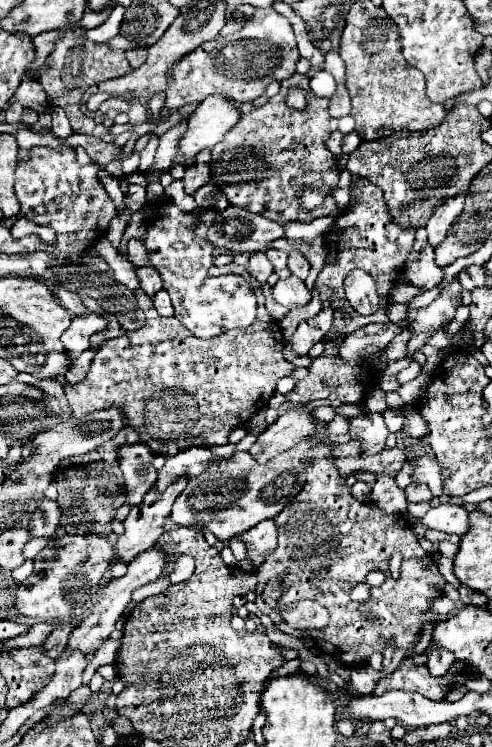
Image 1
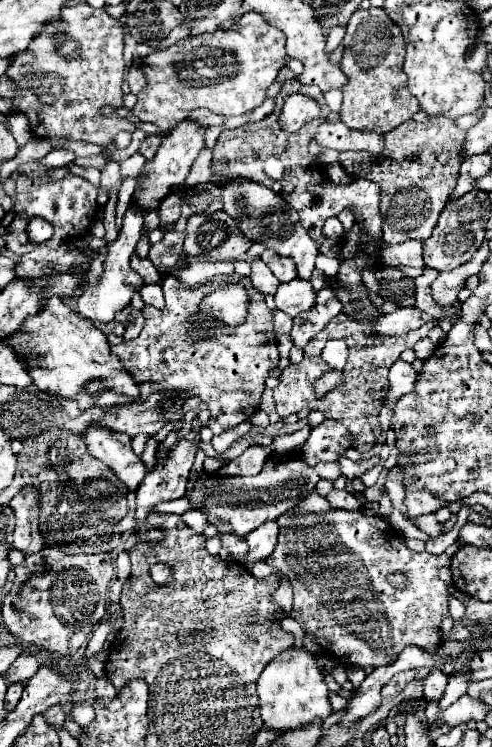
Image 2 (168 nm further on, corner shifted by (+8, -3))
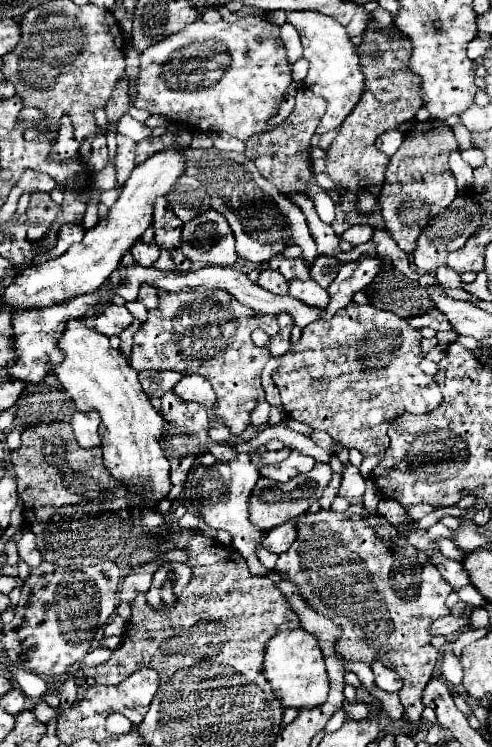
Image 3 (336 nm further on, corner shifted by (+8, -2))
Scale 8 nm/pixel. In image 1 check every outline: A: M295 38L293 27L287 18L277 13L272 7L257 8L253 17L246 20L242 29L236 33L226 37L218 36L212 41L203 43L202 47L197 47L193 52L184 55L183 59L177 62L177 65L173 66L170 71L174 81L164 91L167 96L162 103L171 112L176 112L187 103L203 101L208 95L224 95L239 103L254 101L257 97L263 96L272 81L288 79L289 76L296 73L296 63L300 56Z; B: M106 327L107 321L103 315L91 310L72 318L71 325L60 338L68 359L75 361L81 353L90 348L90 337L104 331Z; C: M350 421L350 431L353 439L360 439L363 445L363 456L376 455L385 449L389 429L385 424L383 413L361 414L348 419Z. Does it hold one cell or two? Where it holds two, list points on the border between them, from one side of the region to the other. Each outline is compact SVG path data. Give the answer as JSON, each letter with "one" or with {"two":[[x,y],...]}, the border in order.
{"A":"one","B":"one","C":"one"}

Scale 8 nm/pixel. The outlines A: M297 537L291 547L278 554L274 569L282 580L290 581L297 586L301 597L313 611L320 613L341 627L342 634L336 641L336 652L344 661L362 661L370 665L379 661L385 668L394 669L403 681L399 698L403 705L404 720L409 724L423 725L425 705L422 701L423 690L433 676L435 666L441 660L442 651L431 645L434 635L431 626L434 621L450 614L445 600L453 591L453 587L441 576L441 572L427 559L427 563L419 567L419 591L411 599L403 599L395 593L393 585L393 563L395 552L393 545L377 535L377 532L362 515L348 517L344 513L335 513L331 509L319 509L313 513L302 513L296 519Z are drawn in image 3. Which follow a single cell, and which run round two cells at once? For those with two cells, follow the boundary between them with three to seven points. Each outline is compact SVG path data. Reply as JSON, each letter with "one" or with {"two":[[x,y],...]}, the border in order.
{"A":"one"}

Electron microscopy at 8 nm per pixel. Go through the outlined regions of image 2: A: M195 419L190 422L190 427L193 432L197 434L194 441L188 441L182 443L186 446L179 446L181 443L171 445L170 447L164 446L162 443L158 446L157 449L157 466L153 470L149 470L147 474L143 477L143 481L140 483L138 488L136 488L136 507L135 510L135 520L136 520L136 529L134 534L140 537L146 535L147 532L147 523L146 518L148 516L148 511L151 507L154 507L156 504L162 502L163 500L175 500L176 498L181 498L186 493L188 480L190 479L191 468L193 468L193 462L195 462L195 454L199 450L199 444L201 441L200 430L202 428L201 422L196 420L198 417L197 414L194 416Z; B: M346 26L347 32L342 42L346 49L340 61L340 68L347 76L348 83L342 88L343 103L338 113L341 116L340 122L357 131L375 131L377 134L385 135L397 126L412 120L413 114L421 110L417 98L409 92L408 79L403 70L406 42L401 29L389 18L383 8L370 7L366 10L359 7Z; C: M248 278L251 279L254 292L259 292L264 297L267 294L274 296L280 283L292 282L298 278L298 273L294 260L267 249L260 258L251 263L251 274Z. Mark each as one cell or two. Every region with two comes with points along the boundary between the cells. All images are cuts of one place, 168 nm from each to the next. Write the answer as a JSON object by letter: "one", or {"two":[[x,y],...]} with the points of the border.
{"A":"one","B":"one","C":{"two":[[260,258],[269,270],[280,282]]}}

